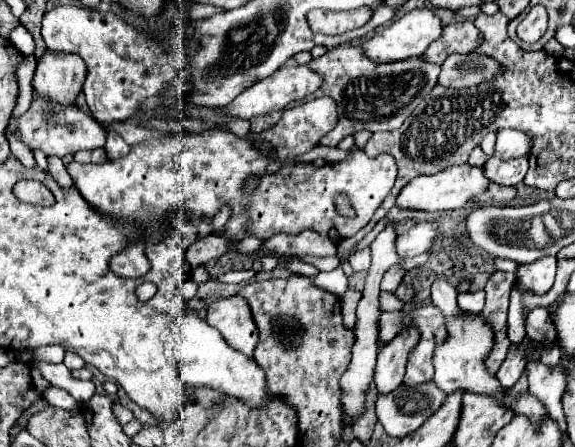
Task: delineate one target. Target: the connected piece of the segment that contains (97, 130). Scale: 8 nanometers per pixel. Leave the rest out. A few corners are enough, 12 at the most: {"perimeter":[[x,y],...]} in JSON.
{"perimeter":[[35,95],[19,137],[45,155],[103,149],[107,133],[77,105]]}

